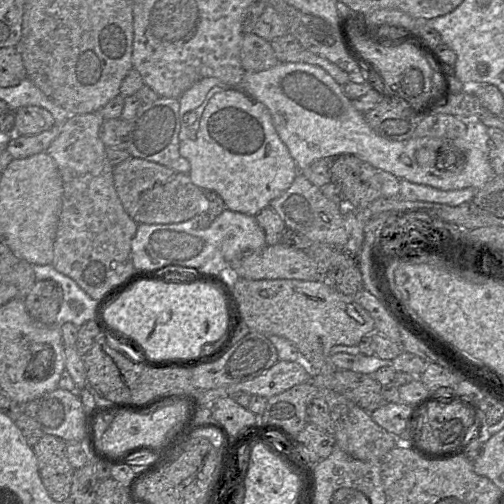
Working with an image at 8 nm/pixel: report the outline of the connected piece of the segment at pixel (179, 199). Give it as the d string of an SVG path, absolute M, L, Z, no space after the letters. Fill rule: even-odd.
M130 156L114 167L113 176L118 197L125 211L138 224L180 223L207 210L205 190L195 186L189 174Z

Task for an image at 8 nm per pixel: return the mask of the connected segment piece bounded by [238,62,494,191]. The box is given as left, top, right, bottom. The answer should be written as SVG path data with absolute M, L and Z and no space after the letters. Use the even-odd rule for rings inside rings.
M288 62L278 63L263 71L244 72L243 79L238 85L242 85L248 93L268 109L274 127L281 141L288 148L299 172L317 160L332 158L341 154L349 154L369 163L378 170L393 174L398 179L428 185L444 191L463 188L480 189L494 176L494 171L490 165L488 150L488 140L491 131L480 120L464 120L467 123L466 133L459 138L448 141L448 144L469 144L468 149L465 151L465 156L461 156L462 163L460 167L451 165L448 159L444 161L443 155L437 156L436 166L420 166L416 161L416 152L422 148L420 139L433 137L412 137L404 141L392 141L380 136L366 122L364 114L360 113L353 106L351 100L345 95L343 86L339 85L321 67L307 63Z

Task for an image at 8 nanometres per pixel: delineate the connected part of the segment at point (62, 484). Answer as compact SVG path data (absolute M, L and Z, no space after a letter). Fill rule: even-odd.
M43 434L33 446L44 487L58 503L70 499L74 468L67 456L67 442L60 437Z

